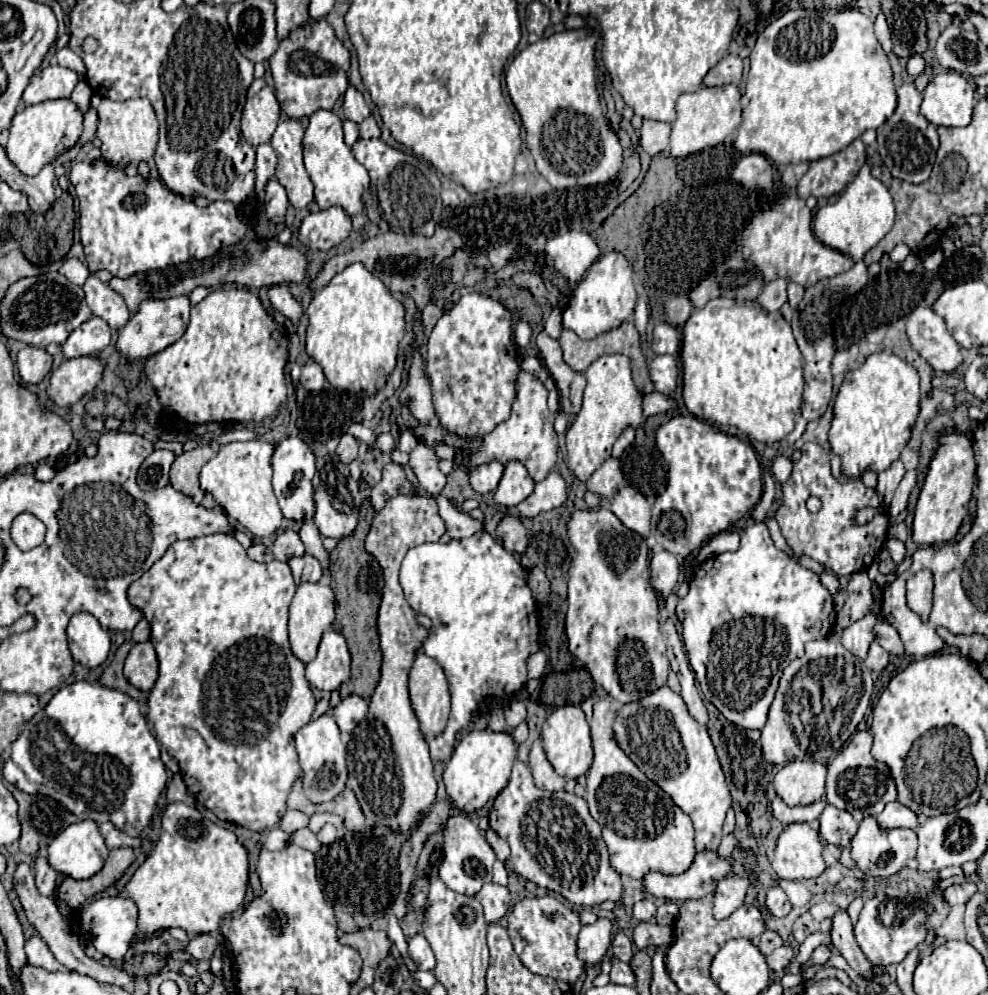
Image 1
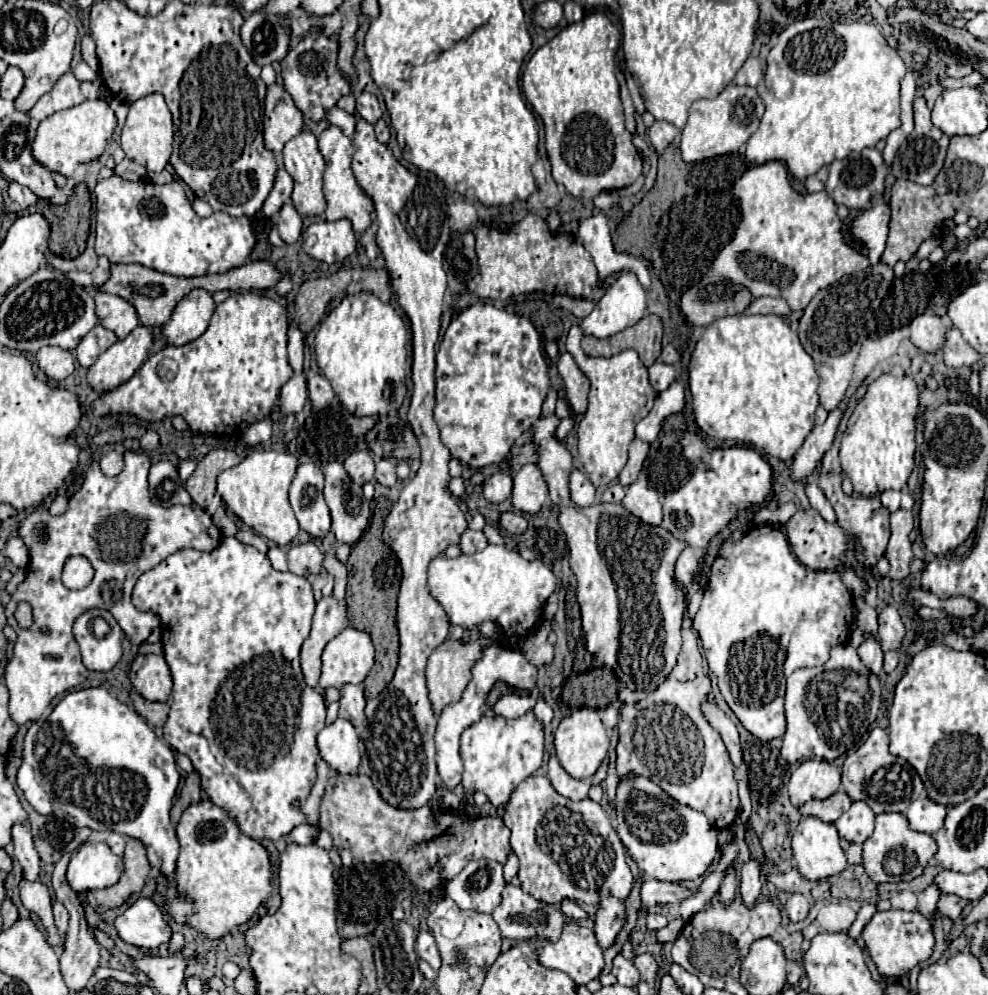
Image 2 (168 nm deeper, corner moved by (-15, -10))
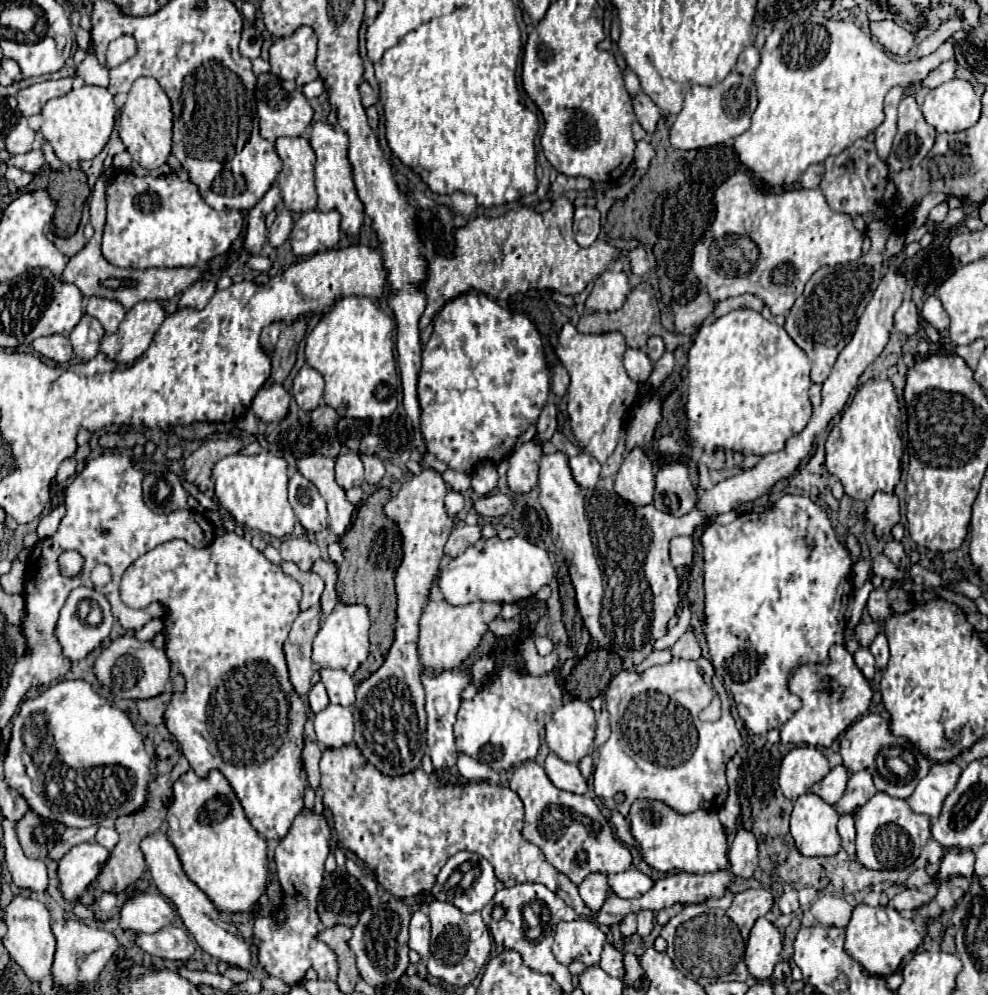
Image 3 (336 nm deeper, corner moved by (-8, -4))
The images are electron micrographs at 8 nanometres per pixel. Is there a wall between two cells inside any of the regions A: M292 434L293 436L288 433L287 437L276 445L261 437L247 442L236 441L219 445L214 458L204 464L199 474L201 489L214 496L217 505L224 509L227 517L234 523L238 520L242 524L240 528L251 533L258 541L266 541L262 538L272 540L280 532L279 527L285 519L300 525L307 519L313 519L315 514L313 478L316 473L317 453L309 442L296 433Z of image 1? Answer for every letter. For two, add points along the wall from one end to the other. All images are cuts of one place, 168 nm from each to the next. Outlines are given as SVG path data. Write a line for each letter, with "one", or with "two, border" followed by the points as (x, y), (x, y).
A: two, border (275, 445), (269, 460), (271, 470), (270, 483), (284, 519)

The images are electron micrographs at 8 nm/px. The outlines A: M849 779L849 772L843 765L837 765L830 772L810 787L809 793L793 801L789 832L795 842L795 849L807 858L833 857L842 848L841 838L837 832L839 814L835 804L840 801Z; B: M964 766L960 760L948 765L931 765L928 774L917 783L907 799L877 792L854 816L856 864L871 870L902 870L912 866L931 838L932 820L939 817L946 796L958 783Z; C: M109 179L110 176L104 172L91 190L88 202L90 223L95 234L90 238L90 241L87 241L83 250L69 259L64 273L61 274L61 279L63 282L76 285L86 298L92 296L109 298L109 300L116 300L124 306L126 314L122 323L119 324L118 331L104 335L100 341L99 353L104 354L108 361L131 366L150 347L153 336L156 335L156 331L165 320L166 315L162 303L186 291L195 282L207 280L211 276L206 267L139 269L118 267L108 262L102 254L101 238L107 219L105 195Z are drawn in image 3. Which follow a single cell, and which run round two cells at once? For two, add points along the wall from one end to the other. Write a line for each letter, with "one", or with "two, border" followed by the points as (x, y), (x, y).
A: two, border (809, 793), (814, 793), (834, 807)
B: two, border (907, 799), (907, 804), (913, 812), (921, 813), (931, 820)
C: two, border (161, 303), (156, 300), (138, 301), (126, 311)

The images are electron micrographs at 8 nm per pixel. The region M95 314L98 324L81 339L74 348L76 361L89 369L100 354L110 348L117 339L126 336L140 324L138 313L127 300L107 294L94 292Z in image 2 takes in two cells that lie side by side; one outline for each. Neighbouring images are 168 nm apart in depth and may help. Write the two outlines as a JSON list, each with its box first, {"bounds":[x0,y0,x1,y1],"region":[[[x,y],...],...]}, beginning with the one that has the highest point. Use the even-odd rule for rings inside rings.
[{"bounds":[94,291,139,339],"region":[[[96,291],[94,302],[98,323],[111,330],[118,339],[126,338],[131,330],[139,326],[138,313],[127,300]]]},{"bounds":[74,323,117,369],"region":[[[98,323],[81,339],[77,348],[74,348],[76,361],[80,366],[89,369],[100,354],[115,344],[117,339],[111,330]]]}]

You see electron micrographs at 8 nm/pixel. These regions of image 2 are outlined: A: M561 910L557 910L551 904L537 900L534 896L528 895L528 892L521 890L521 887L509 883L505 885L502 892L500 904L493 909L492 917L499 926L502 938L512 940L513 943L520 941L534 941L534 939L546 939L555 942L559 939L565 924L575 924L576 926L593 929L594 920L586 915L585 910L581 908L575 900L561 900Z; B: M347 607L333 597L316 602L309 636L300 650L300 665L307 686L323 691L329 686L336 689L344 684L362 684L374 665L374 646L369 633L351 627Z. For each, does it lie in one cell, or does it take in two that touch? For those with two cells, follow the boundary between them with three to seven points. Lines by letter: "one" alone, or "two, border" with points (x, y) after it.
A: two, border (560, 910), (571, 918), (586, 916)
B: two, border (348, 625), (322, 649), (319, 677), (319, 688), (321, 690)

